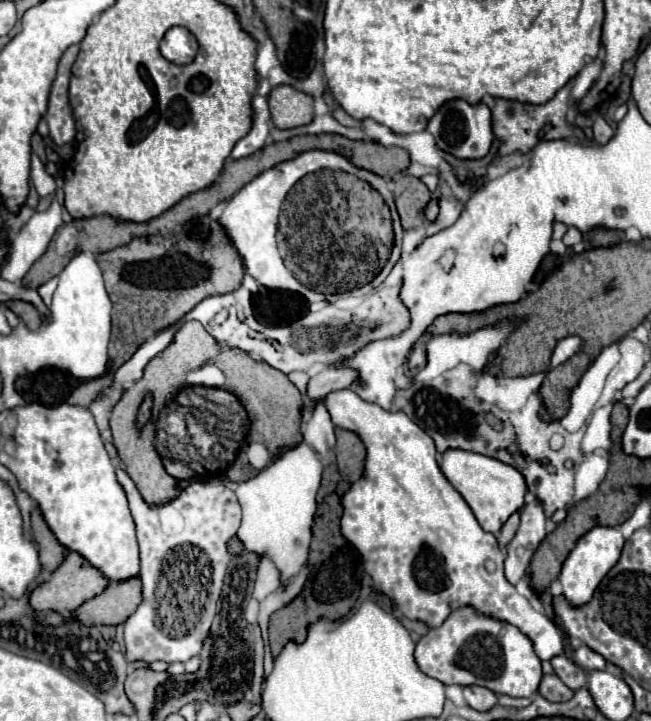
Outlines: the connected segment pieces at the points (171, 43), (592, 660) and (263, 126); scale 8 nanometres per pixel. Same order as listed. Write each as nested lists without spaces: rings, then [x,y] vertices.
[[[174,26],[170,28],[162,42],[160,42],[160,52],[166,60],[174,62],[174,64],[190,64],[194,60],[194,56],[198,54],[198,42],[196,38],[190,34],[190,30]]]
[[[578,644],[574,648],[574,662],[580,668],[588,670],[588,672],[592,672],[592,670],[606,670],[606,660],[600,654],[596,654],[594,650],[590,650],[588,646],[584,646],[584,644]]]
[[[254,96],[252,108],[254,108],[252,128],[242,140],[236,142],[236,146],[232,150],[232,160],[240,160],[240,158],[246,158],[250,154],[258,152],[266,144],[266,138],[270,134],[272,120],[270,120],[270,110],[268,110],[268,100],[262,96]]]

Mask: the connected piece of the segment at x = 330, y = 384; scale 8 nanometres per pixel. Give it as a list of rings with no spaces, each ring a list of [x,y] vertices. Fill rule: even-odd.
[[[338,366],[338,368],[324,368],[322,372],[314,374],[308,382],[308,406],[304,406],[304,418],[310,416],[312,404],[322,400],[328,392],[350,388],[350,384],[358,378],[356,370],[350,370],[350,366]]]

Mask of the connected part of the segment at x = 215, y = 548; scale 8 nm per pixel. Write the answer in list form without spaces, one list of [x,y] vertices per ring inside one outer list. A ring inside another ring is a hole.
[[[118,468],[116,472],[118,472],[118,482],[126,490],[130,510],[136,522],[138,544],[140,544],[140,580],[142,580],[142,604],[124,624],[126,660],[128,662],[164,660],[170,664],[186,662],[202,652],[202,642],[206,640],[206,634],[210,634],[210,626],[216,614],[216,602],[222,594],[222,582],[230,562],[226,544],[240,526],[238,498],[230,488],[222,486],[218,480],[194,480],[186,488],[182,488],[178,498],[152,506],[140,496],[136,484],[124,470]]]

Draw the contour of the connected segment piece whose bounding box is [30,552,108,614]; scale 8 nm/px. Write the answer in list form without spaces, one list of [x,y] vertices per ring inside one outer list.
[[[68,552],[66,560],[62,562],[62,566],[58,566],[58,570],[52,574],[52,578],[48,582],[40,584],[32,592],[30,604],[38,612],[48,612],[48,610],[54,610],[54,612],[60,612],[60,614],[74,612],[86,600],[104,592],[106,586],[108,586],[108,578],[104,574],[98,574],[98,570],[94,570],[94,566],[90,566],[90,562],[86,562],[86,558],[82,558],[82,554]]]

